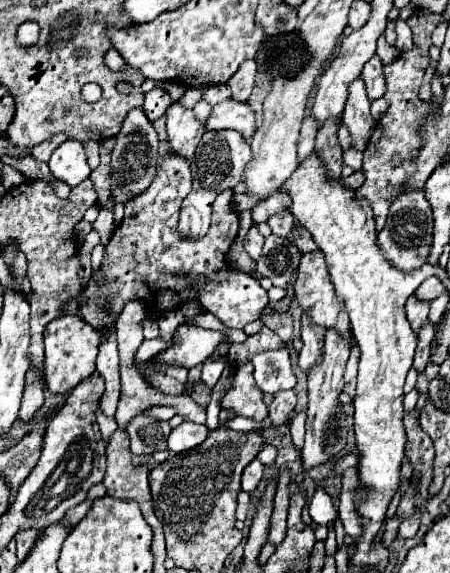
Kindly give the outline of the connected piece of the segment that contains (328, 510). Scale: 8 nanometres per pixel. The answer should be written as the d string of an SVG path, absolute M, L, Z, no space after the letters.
M315 486L315 494L309 502L309 514L315 524L333 524L337 518L337 510L331 504L331 496L323 486Z

